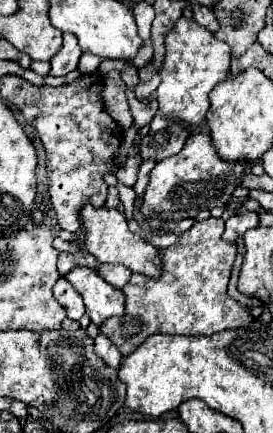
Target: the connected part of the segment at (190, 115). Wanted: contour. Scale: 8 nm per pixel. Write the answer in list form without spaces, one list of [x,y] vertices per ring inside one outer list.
[[[180,18],[174,28],[166,34],[166,60],[160,72],[160,86],[156,98],[160,112],[168,118],[176,118],[188,126],[200,126],[208,112],[208,94],[214,84],[228,76],[230,68],[230,48],[228,44],[214,38],[214,34],[194,22],[192,18]]]

